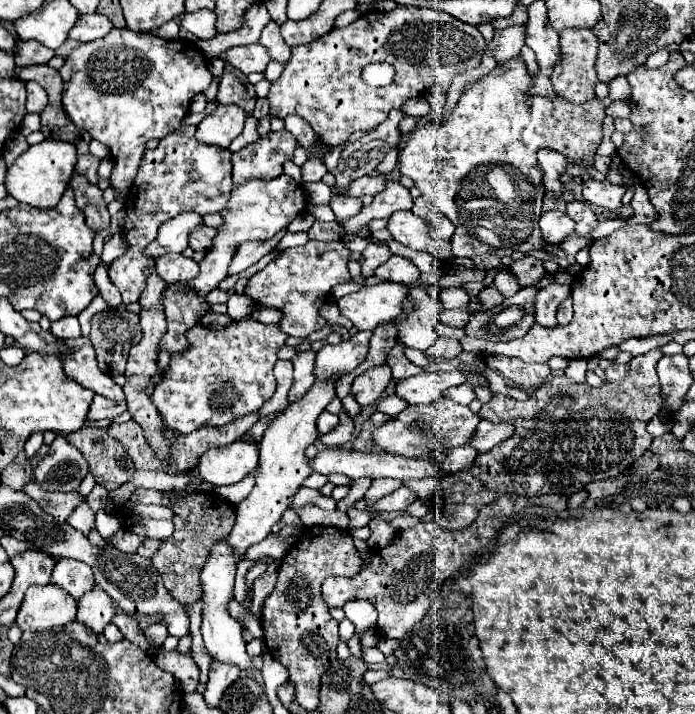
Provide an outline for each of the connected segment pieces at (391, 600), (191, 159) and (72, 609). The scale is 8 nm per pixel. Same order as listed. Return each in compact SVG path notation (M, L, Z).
M503 495L491 505L485 505L475 523L471 527L465 527L463 531L439 531L435 523L417 523L415 527L401 531L395 535L395 539L379 549L373 551L373 557L369 565L359 571L351 579L339 579L339 577L327 577L323 581L323 599L329 607L343 606L345 601L357 597L357 599L369 599L375 603L379 611L377 629L387 639L403 639L403 635L417 625L435 605L443 605L441 587L443 583L459 571L463 563L467 563L477 551L487 547L505 527L505 523L517 521L527 507L525 497L517 495Z
M181 125L177 131L159 141L159 147L145 151L135 183L129 191L129 201L125 201L127 219L123 235L127 237L129 249L123 257L109 265L109 279L119 289L123 303L135 303L143 293L143 279L147 277L147 267L155 261L143 255L143 247L155 239L157 229L177 217L179 213L219 213L227 205L227 195L231 193L231 151L215 145L205 145L195 139L195 127Z
M57 585L31 587L17 615L21 631L43 631L75 621L79 601Z

